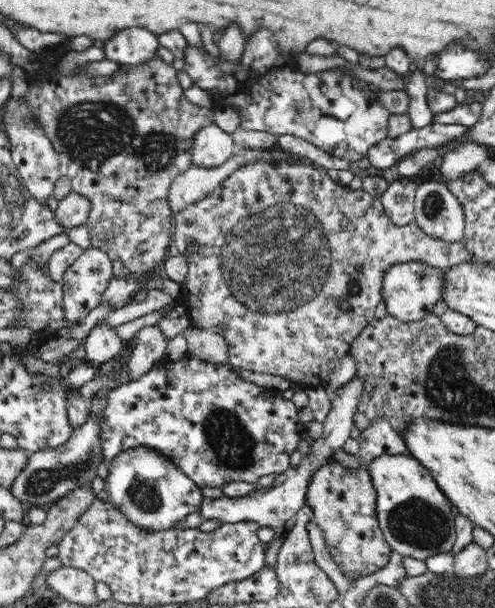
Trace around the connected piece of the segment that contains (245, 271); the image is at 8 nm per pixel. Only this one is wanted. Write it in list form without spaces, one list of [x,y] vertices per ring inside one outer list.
[[[305,158],[305,164],[293,164],[287,160],[263,160],[251,161],[241,165],[237,171],[233,171],[227,176],[219,187],[208,193],[203,200],[189,205],[183,211],[174,214],[174,232],[172,233],[172,243],[178,249],[179,254],[185,255],[187,244],[191,239],[195,239],[202,248],[195,253],[189,254],[187,258],[188,272],[186,280],[182,284],[180,302],[190,315],[190,321],[195,323],[199,329],[209,329],[220,327],[223,329],[228,347],[227,365],[237,371],[255,371],[257,373],[270,373],[286,377],[294,387],[311,387],[327,385],[328,377],[335,371],[341,358],[345,358],[351,349],[355,339],[361,335],[363,328],[375,317],[377,305],[383,301],[383,275],[385,271],[395,263],[423,262],[430,266],[445,270],[455,267],[459,263],[475,261],[473,255],[465,249],[461,241],[449,242],[439,237],[431,237],[417,225],[411,222],[404,226],[395,225],[383,208],[381,197],[371,196],[362,189],[352,191],[349,186],[334,182],[327,174],[327,169],[317,166]]]

